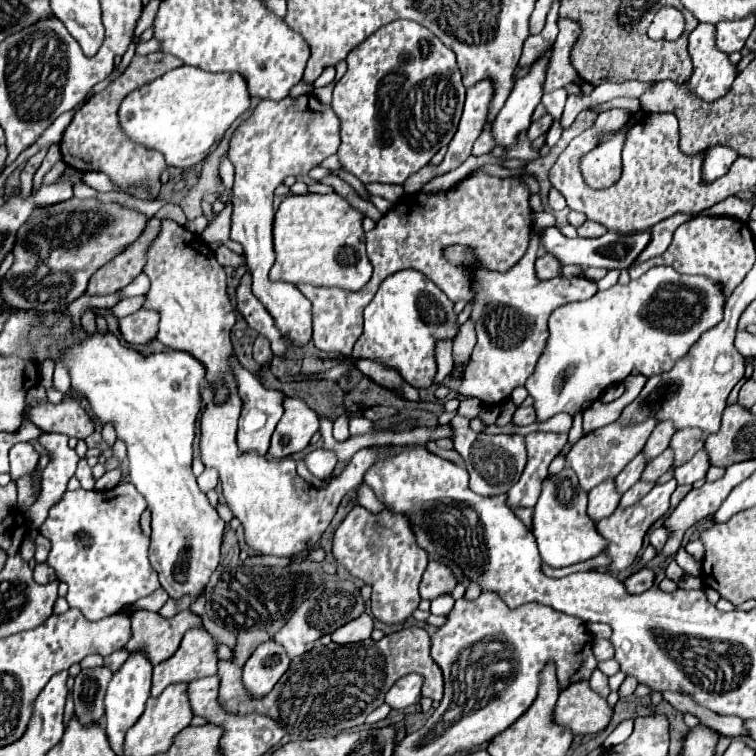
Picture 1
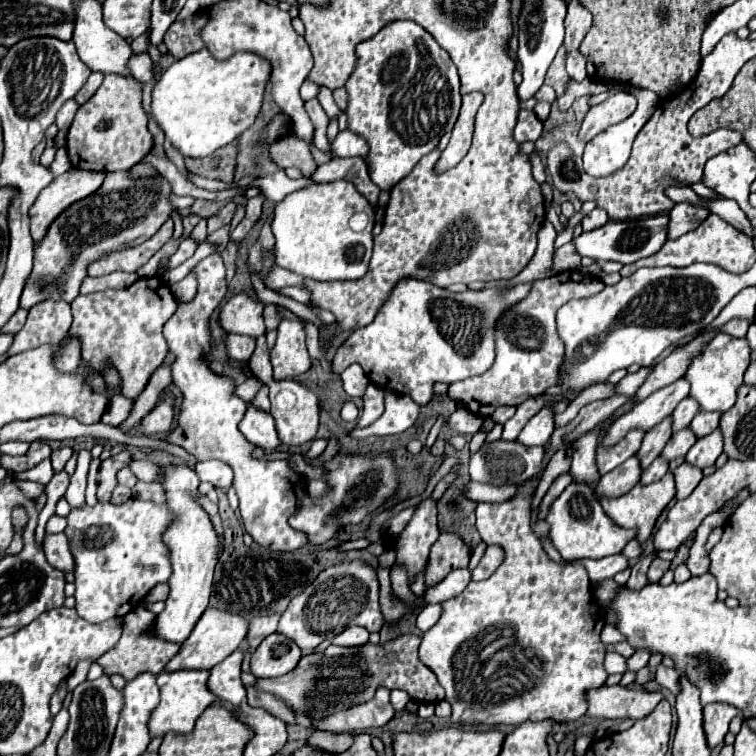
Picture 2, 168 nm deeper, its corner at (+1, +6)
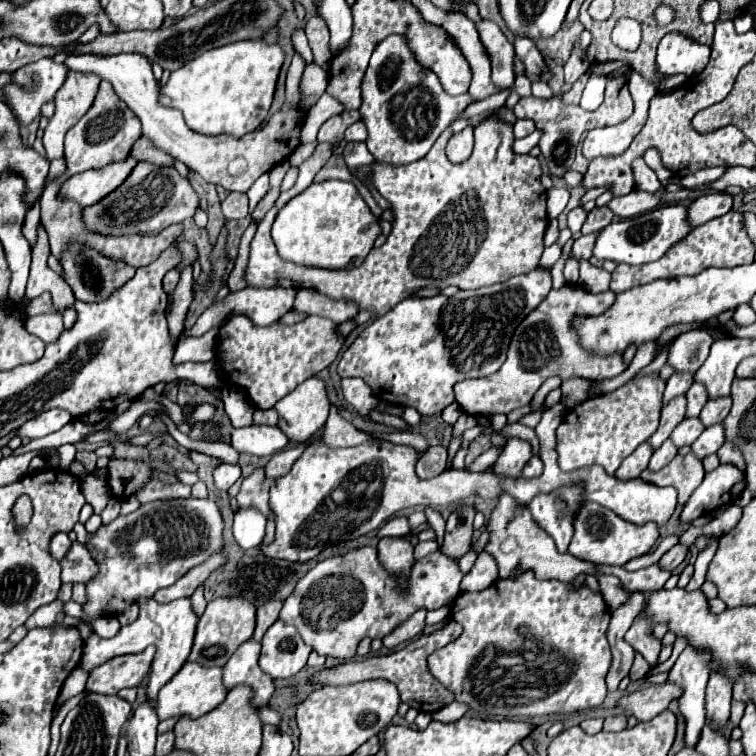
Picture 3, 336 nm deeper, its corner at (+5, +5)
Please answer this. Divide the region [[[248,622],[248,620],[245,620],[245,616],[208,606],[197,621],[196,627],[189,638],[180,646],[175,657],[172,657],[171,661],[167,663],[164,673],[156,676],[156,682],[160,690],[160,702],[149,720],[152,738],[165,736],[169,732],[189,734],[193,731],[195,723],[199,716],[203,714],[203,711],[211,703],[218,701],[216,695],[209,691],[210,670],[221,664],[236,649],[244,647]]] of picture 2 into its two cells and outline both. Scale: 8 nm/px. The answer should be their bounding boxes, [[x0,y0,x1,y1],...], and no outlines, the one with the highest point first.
[[164,606,248,671],[149,670,218,738]]

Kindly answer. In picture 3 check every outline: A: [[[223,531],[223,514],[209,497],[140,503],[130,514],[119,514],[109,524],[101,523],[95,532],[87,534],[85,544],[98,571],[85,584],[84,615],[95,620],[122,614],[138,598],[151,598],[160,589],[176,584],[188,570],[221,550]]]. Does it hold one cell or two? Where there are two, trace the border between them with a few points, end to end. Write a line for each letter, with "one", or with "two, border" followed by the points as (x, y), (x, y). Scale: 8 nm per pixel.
A: one

